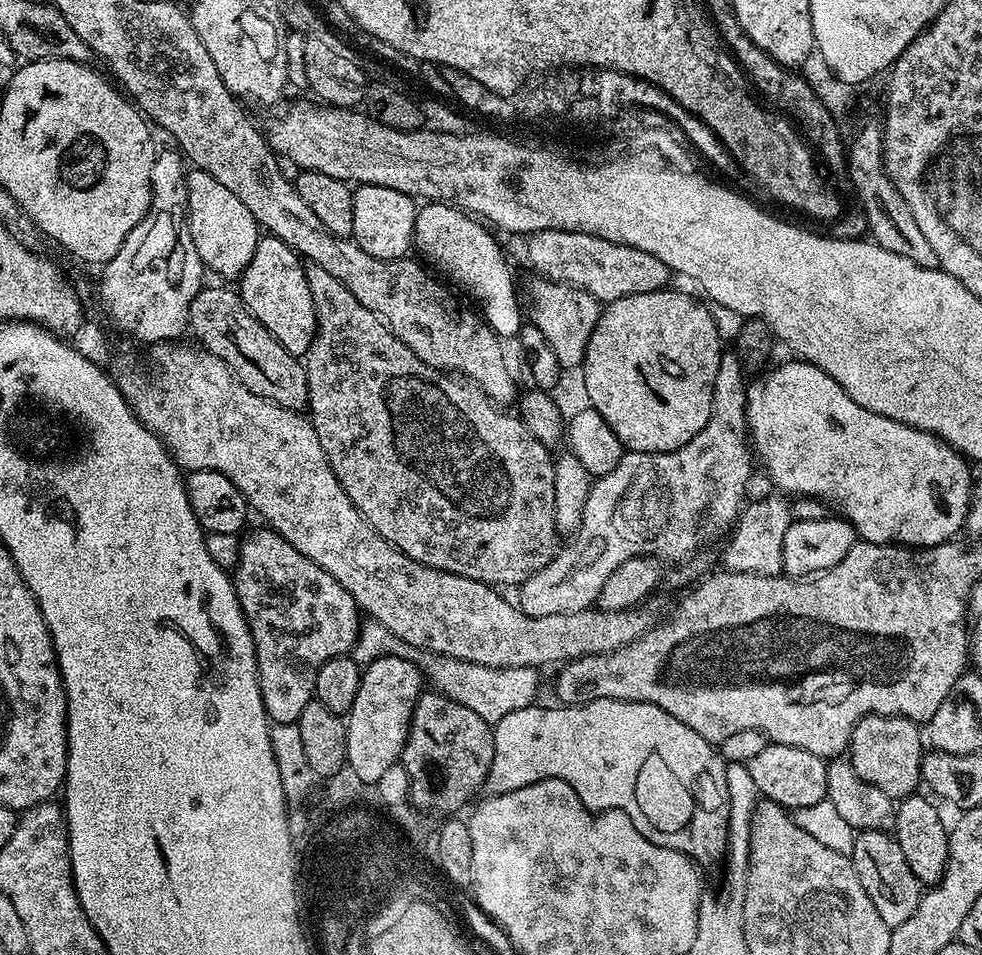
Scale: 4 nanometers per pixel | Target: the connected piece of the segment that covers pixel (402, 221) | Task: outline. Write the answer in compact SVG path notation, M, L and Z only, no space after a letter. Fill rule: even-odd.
M361 184L352 194L351 239L374 258L398 260L407 257L414 244L417 211L418 204L413 197L386 186Z

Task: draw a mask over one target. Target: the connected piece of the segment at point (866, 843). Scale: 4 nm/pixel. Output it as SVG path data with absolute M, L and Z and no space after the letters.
M878 828L857 831L850 849L850 859L854 874L858 874L858 882L862 882L862 890L870 894L870 902L874 902L878 915L888 928L902 926L902 922L906 922L906 918L910 918L910 914L918 910L922 885L920 879L910 870L910 866L906 866L902 846L898 846L895 835Z

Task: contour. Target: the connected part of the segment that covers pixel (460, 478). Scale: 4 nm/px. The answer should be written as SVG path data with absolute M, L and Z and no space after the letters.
M308 264L305 267L306 282L310 286L310 298L314 298L314 310L316 311L316 333L310 342L310 350L306 350L306 354L302 357L302 363L306 370L306 382L308 383L308 407L307 415L310 417L314 426L314 434L318 434L318 442L322 446L322 450L326 454L328 464L334 470L334 474L338 478L338 482L342 486L342 490L346 490L346 494L350 498L350 502L354 502L354 506L362 514L362 518L376 529L378 535L386 538L386 542L390 542L402 554L406 554L410 558L414 558L414 562L424 564L427 568L437 568L443 572L449 572L455 576L462 578L470 578L477 580L483 584L491 584L493 586L501 586L500 584L513 584L519 586L524 583L526 578L530 578L534 574L538 574L538 570L542 570L552 561L553 556L558 551L558 533L556 523L554 522L554 459L553 453L542 442L538 442L538 438L534 438L534 434L530 434L530 430L526 430L526 426L520 421L519 415L512 416L501 405L493 404L492 400L481 388L467 379L461 378L455 374L441 372L439 368L431 368L426 366L426 362L419 360L410 349L401 342L401 340L384 325L383 320L379 316L375 316L370 310L366 310L366 306L362 306L362 302L358 302L358 298L354 298L354 294L350 294L350 290L346 290L346 286L342 286L342 282L338 278L334 278L334 274L329 274L327 270L322 270L322 266L317 264Z

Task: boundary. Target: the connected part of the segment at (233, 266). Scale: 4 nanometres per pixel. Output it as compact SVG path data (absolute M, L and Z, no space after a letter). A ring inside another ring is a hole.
M192 170L187 173L188 181L188 232L198 250L198 258L204 263L209 273L217 272L220 276L238 278L250 266L256 247L262 235L262 229L256 223L254 214L242 206L242 198L237 198L218 178L208 172Z

